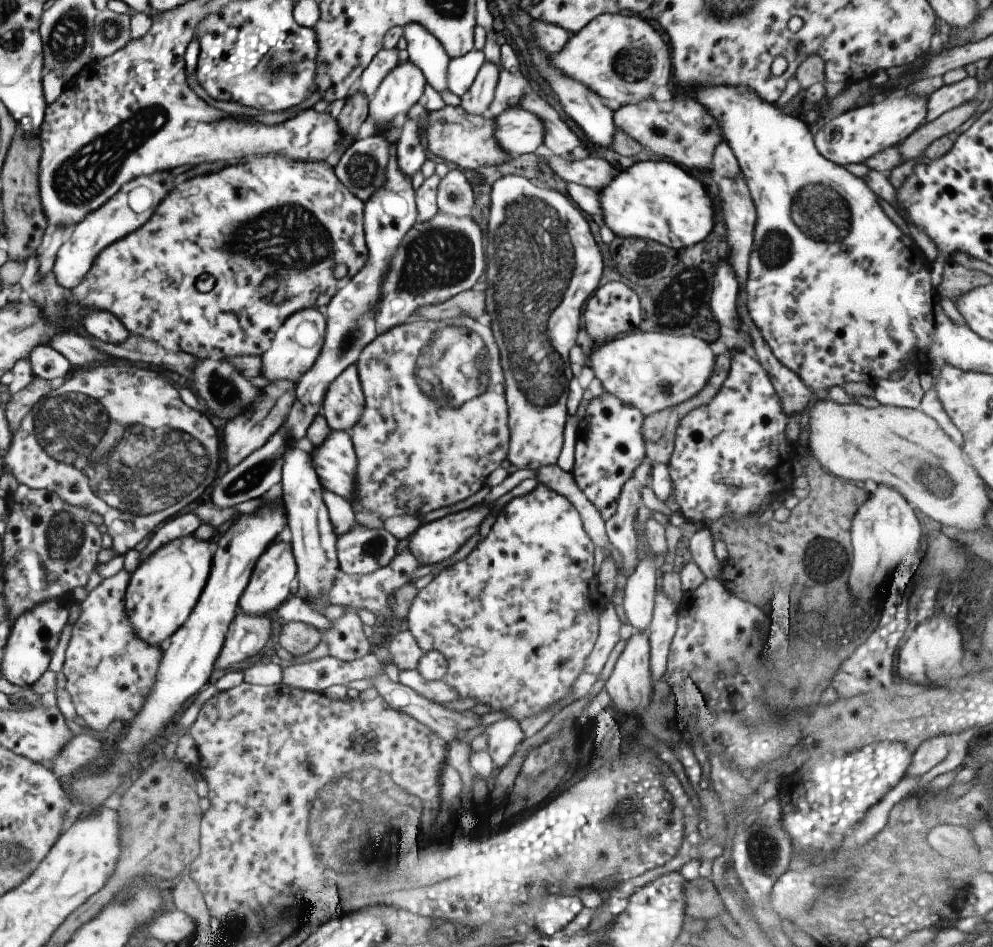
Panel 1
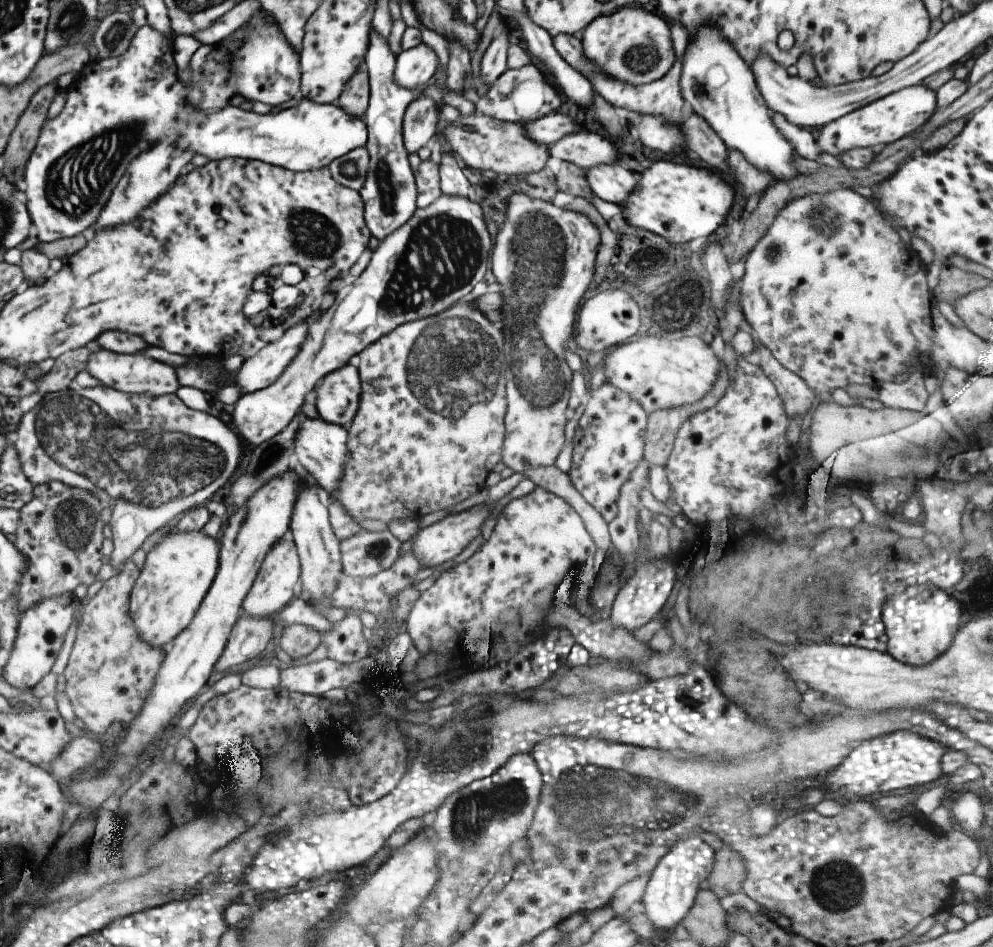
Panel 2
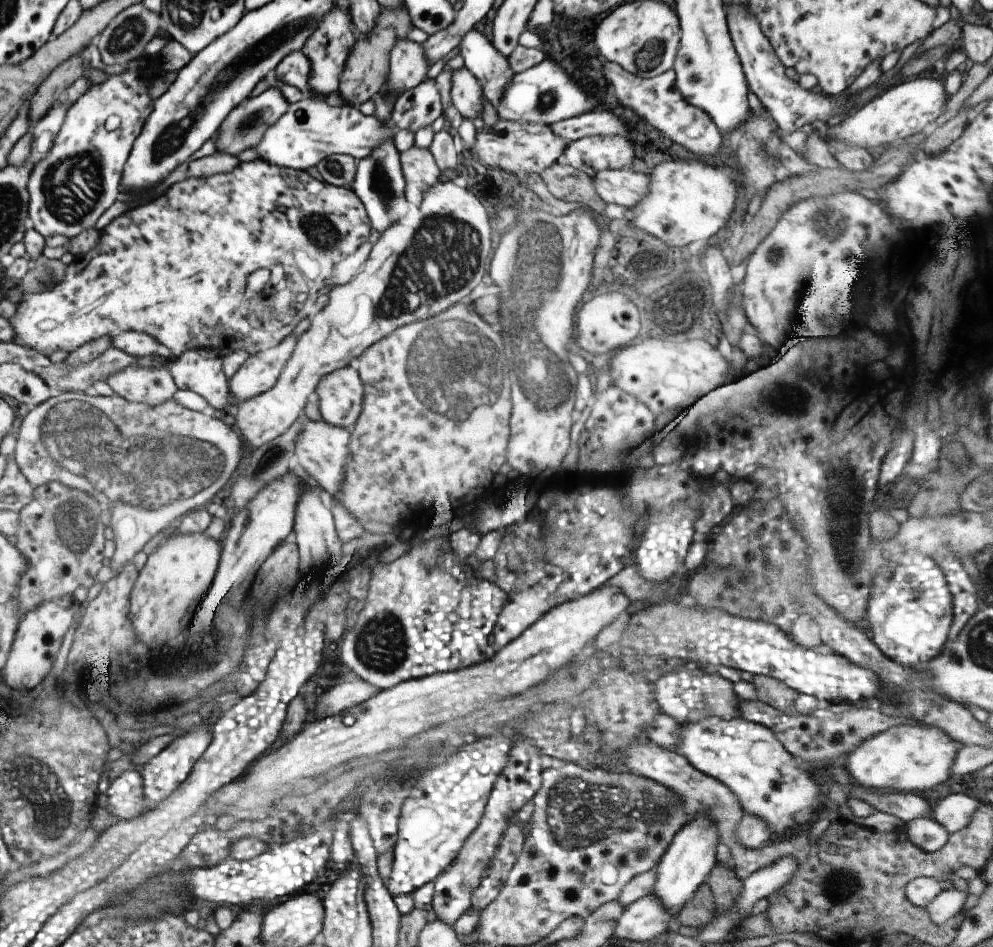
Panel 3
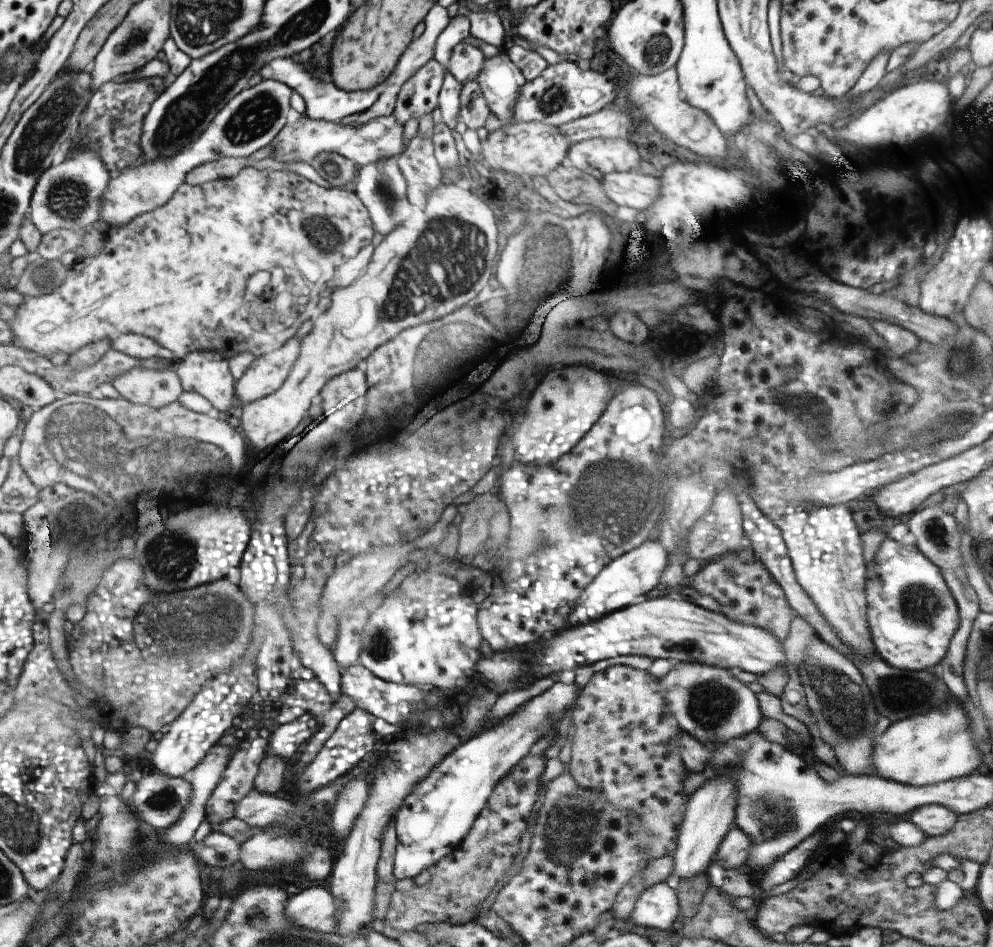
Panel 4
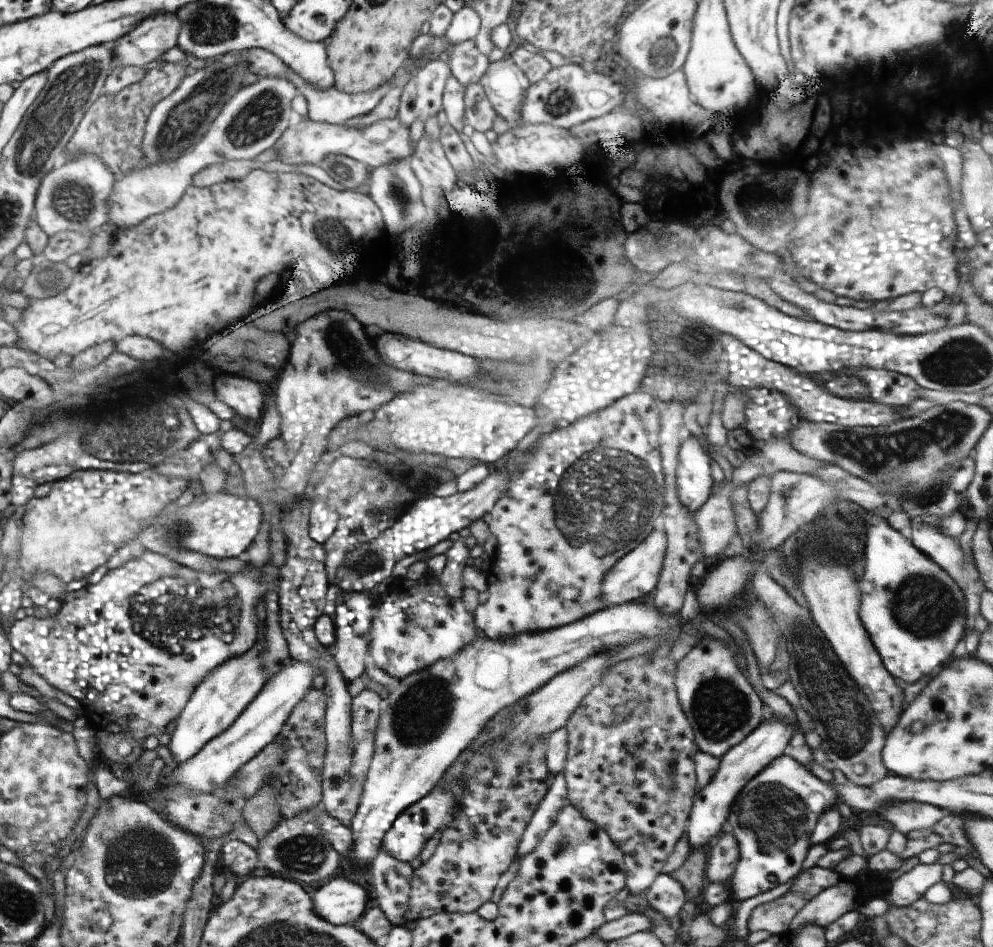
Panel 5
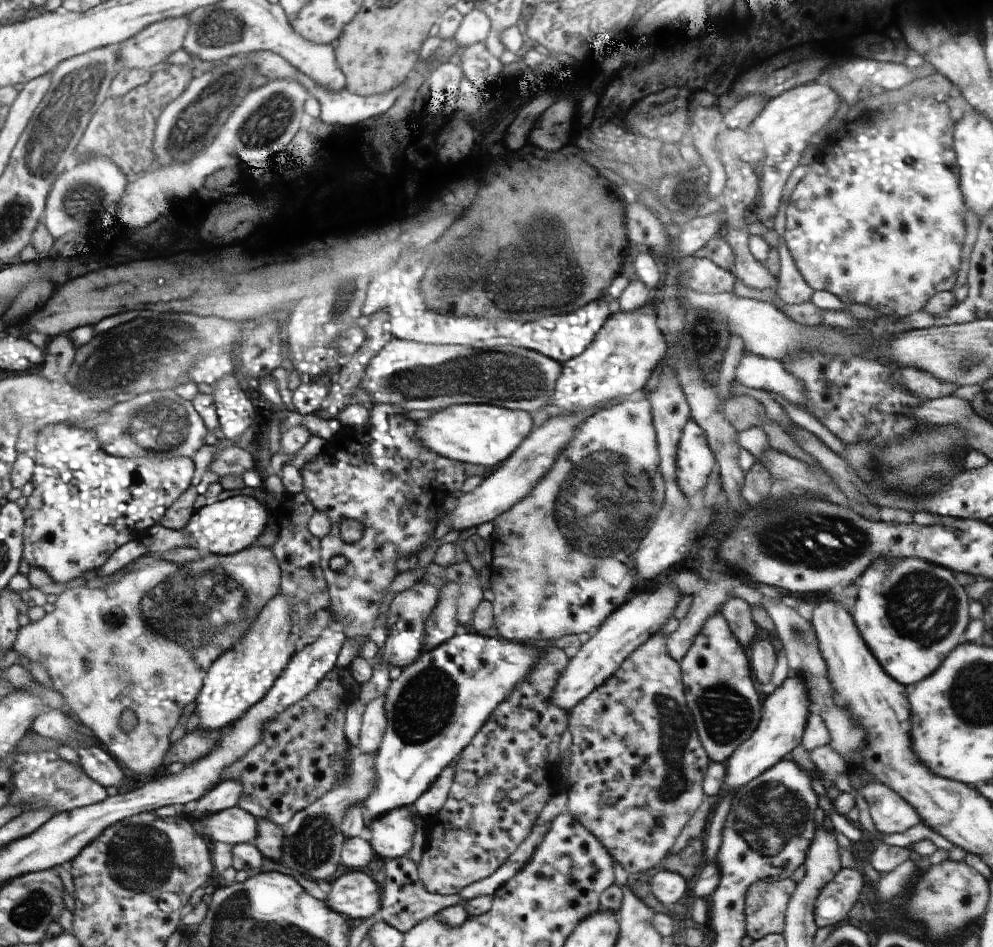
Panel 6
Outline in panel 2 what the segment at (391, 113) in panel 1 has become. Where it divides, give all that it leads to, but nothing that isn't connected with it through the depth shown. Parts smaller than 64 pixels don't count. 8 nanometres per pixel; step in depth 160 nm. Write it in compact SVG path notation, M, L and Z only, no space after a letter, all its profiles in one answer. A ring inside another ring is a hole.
M427 44L400 51L395 55L394 77L405 88L412 89L432 78L438 66L435 51Z

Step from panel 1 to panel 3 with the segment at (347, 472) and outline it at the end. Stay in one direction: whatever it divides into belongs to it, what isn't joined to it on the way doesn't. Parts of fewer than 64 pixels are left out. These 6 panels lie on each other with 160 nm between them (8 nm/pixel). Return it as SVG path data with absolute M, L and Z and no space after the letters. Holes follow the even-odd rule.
M309 421L294 440L294 454L298 464L317 482L318 489L335 494L343 482L343 464L349 458L348 442L350 433L347 429L333 426L325 421Z

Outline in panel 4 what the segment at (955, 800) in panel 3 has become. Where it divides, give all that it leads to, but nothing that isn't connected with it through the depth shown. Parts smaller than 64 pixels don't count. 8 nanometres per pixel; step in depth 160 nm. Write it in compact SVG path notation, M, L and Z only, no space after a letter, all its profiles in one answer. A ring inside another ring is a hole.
M923 805L911 812L909 820L927 837L946 833L955 824L956 814L941 805Z

